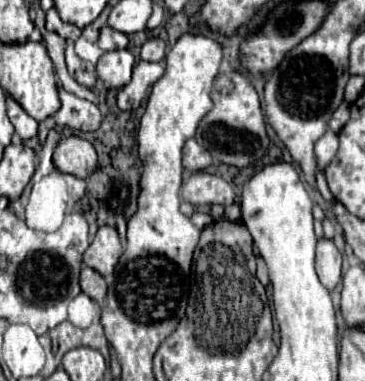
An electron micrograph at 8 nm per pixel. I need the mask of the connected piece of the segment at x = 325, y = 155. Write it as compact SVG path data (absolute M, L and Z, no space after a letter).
M327 130L327 134L323 134L317 142L315 142L315 160L317 160L317 172L325 172L327 164L333 160L335 152L337 152L339 140L337 134L333 130Z

